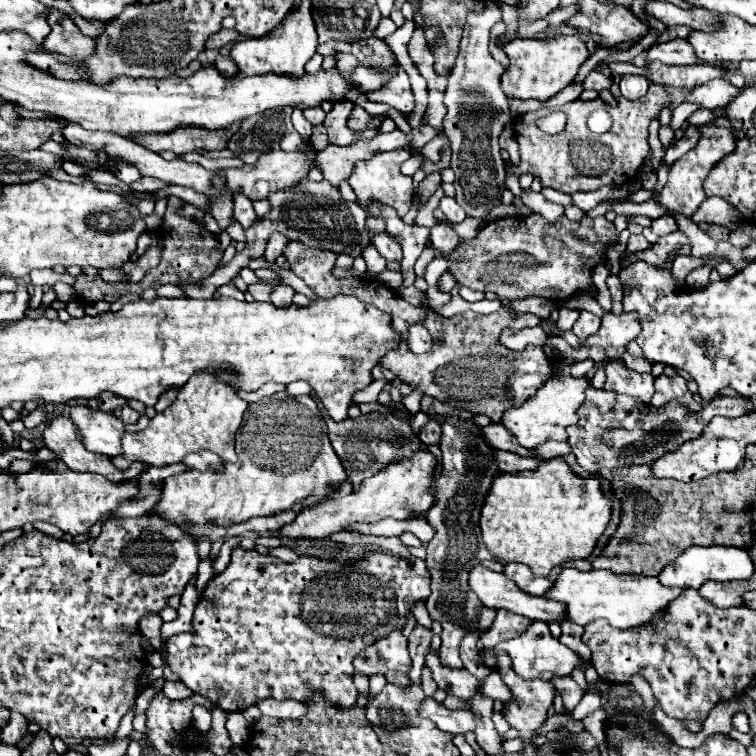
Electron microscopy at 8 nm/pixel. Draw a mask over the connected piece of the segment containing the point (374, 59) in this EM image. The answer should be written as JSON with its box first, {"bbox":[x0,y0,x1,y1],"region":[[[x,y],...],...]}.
{"bbox":[318,37,394,73],"region":[[[370,37],[368,41],[356,41],[356,43],[340,43],[340,41],[328,41],[318,45],[320,55],[336,55],[336,65],[348,73],[352,65],[388,65],[392,61],[394,53],[390,47],[376,37]]]}

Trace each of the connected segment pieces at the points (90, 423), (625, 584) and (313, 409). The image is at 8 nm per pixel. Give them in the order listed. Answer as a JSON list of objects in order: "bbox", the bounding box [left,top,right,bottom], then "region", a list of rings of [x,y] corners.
[{"bbox":[70,405,124,457],"region":[[[76,405],[70,413],[72,421],[78,425],[84,445],[94,451],[108,457],[122,455],[122,433],[124,423],[114,413],[104,413],[100,409],[90,409],[88,405]]]},{"bbox":[544,569,682,629],"region":[[[564,569],[556,585],[544,595],[548,599],[560,601],[568,605],[568,617],[574,623],[586,625],[596,619],[606,619],[612,627],[618,629],[632,629],[644,627],[652,623],[654,617],[666,613],[670,601],[674,601],[682,589],[664,587],[658,577],[644,577],[636,573],[614,573],[614,571],[578,571],[578,569]]]},{"bbox":[154,393,346,541],"region":[[[276,393],[272,397],[264,397],[258,403],[250,403],[244,415],[244,421],[236,433],[236,463],[223,462],[225,471],[218,473],[214,469],[206,471],[184,471],[164,479],[164,495],[162,501],[154,507],[156,515],[188,529],[196,539],[210,537],[212,541],[226,537],[226,531],[234,523],[242,523],[250,517],[258,515],[274,515],[286,509],[294,509],[308,495],[326,497],[328,485],[340,485],[346,481],[346,471],[328,441],[328,429],[322,429],[322,413],[312,401],[310,395],[288,395]]]}]

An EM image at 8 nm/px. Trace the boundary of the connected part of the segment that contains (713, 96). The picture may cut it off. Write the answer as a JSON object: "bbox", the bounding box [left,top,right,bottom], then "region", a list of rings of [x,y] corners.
{"bbox":[686,79,740,109],"region":[[[716,79],[716,81],[708,81],[708,85],[700,85],[700,89],[694,89],[686,97],[686,101],[698,103],[704,109],[716,109],[716,107],[726,109],[728,103],[738,93],[740,93],[740,89],[734,87],[732,83],[728,83],[726,79]]]}

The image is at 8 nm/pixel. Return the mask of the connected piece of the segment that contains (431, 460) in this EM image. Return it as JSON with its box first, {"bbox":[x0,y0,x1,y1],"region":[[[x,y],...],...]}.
{"bbox":[278,449,438,541],"region":[[[420,449],[412,457],[394,461],[380,473],[364,479],[360,483],[358,491],[354,491],[350,495],[338,495],[332,499],[324,499],[320,505],[300,511],[292,525],[286,525],[278,531],[278,537],[282,541],[296,541],[300,537],[320,541],[332,533],[342,531],[346,525],[352,525],[356,521],[376,523],[386,517],[408,519],[408,509],[416,509],[416,513],[426,513],[436,501],[436,497],[430,493],[436,465],[438,465],[438,459],[430,451]]]}

